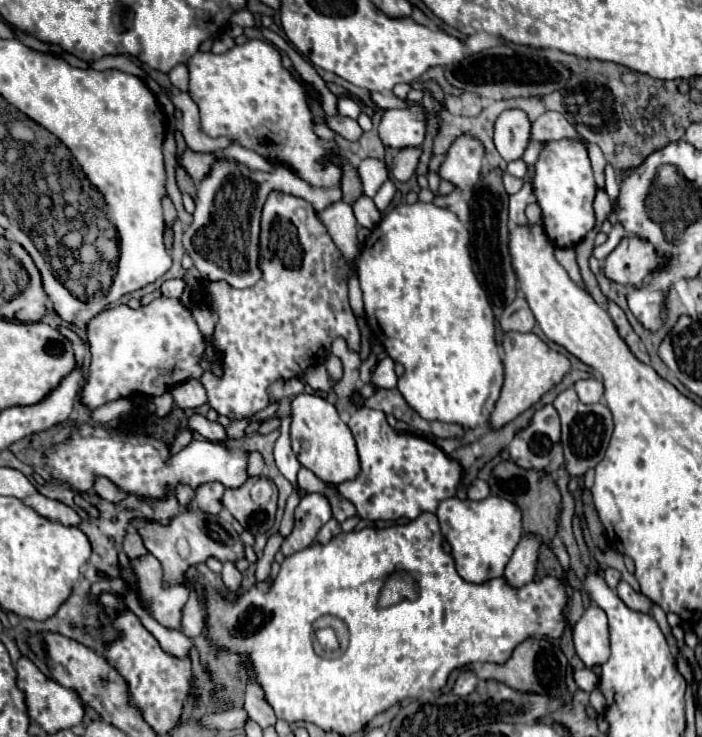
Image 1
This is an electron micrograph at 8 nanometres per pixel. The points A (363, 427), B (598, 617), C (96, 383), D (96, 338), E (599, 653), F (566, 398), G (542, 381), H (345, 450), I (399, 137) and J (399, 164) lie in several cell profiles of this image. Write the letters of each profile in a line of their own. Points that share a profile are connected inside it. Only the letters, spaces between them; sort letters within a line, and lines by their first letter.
A
B E
C D
F
G
H
I
J

